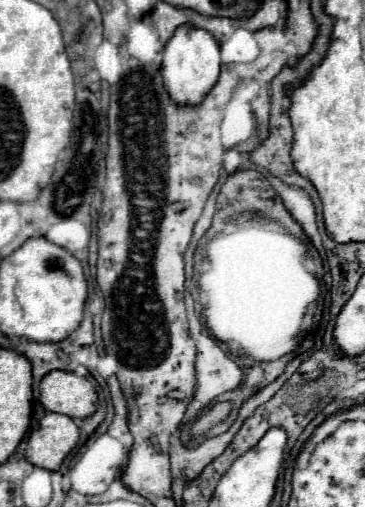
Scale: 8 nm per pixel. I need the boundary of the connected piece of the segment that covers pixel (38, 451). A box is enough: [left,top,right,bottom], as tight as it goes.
[26,413,78,471]

